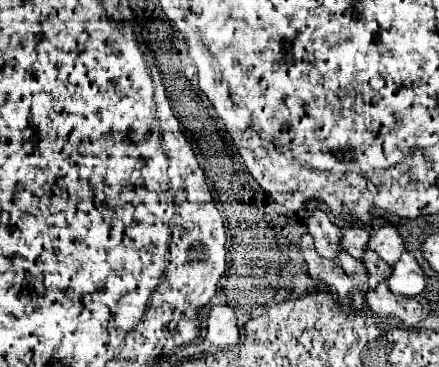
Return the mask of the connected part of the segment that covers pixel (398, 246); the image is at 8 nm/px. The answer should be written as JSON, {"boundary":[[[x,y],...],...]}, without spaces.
{"boundary":[[[383,225],[379,231],[371,235],[369,249],[375,251],[387,265],[395,265],[399,257],[407,251],[405,239],[399,235],[399,231],[393,225]]]}

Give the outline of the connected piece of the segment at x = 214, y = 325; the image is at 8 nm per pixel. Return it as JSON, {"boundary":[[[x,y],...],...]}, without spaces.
{"boundary":[[[227,305],[211,307],[205,341],[215,349],[235,347],[239,343],[239,325],[237,325],[235,311],[231,307]]]}

